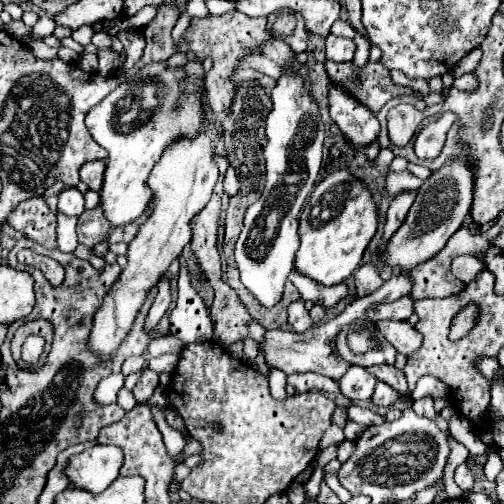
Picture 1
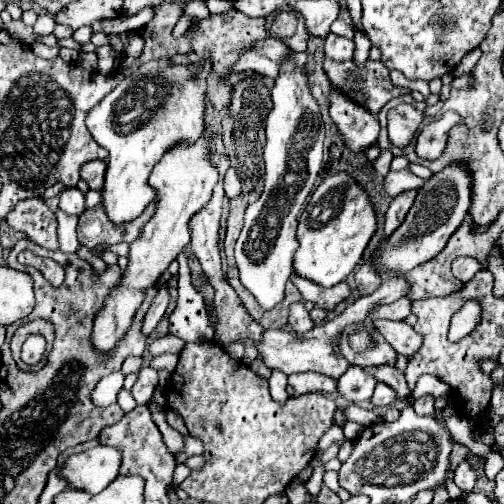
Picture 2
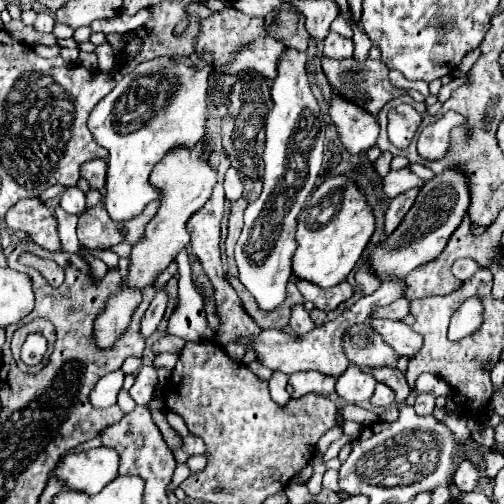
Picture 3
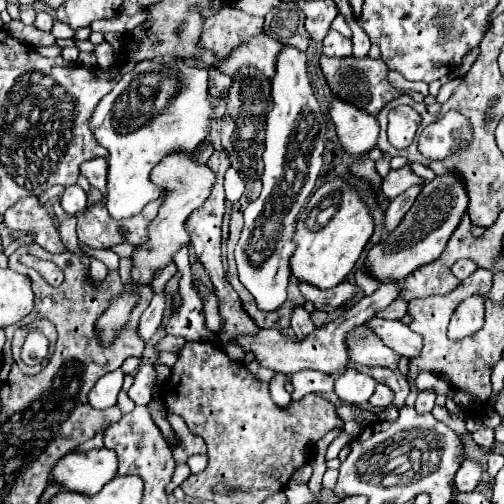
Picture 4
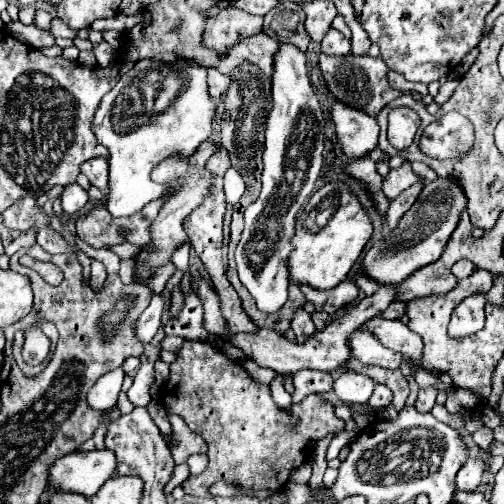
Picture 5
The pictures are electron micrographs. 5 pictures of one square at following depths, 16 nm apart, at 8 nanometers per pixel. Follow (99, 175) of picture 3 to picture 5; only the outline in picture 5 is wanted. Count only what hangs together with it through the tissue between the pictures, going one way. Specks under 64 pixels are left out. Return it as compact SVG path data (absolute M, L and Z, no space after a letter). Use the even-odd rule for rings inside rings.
M92 158L82 164L82 172L88 176L92 186L102 192L108 190L108 158Z

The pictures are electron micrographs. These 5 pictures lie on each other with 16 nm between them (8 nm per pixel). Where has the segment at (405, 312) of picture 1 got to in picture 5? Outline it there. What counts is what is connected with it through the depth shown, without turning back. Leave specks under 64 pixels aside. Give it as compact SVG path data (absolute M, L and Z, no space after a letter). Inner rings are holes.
M392 302L392 304L386 308L386 312L382 312L380 316L398 320L398 318L402 318L402 316L404 316L404 308L406 308L406 304L404 304L404 302Z

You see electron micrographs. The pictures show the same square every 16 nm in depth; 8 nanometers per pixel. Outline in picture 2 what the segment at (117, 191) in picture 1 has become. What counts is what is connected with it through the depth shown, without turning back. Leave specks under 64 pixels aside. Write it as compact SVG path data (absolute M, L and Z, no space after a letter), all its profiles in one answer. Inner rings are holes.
M160 58L160 60L152 60L146 62L142 66L138 66L132 74L124 76L120 80L120 84L90 112L86 124L90 134L94 136L94 140L106 148L110 152L106 164L106 184L104 184L104 192L102 192L102 204L104 210L108 214L108 218L116 224L122 222L130 222L136 216L142 214L142 210L156 198L154 188L148 184L148 176L154 168L154 164L164 156L166 150L170 150L176 144L194 144L200 136L204 136L206 130L206 112L208 112L208 102L206 102L206 74L208 74L210 66L202 68L200 72L190 72L184 64L170 64L170 58ZM146 80L158 80L160 86L158 90L162 90L162 82L166 82L164 86L164 96L146 96Z

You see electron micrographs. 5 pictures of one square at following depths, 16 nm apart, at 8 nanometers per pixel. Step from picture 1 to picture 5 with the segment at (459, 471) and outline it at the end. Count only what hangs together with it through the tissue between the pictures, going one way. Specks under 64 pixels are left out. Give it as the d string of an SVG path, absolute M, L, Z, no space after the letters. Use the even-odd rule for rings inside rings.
M472 458L468 460L468 464L464 464L464 468L458 472L456 476L456 484L458 484L458 490L466 490L466 492L472 492L480 486L482 482L482 476L484 472L488 470L486 462L482 458Z

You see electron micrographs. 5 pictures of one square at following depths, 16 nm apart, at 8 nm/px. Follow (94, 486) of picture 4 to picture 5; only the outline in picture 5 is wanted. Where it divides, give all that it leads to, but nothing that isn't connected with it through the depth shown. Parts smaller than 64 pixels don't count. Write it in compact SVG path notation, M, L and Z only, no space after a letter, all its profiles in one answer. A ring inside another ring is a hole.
M108 450L72 452L48 468L48 486L56 492L94 496L116 472L116 458Z

